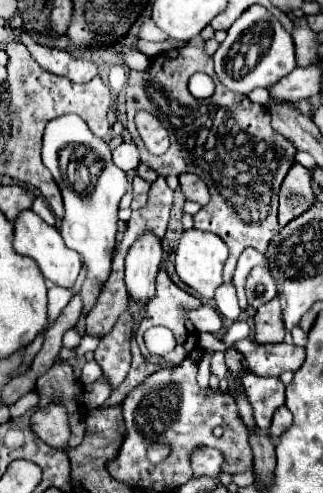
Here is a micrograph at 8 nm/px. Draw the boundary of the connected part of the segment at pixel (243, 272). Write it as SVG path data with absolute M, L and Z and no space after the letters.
M246 247L244 253L240 255L238 259L238 265L236 265L236 273L234 273L234 285L236 285L236 291L238 291L238 301L240 301L240 307L242 311L246 311L248 303L246 303L246 295L244 295L244 285L246 285L246 277L250 273L252 267L260 265L264 261L264 255L260 251L256 251L254 247Z

